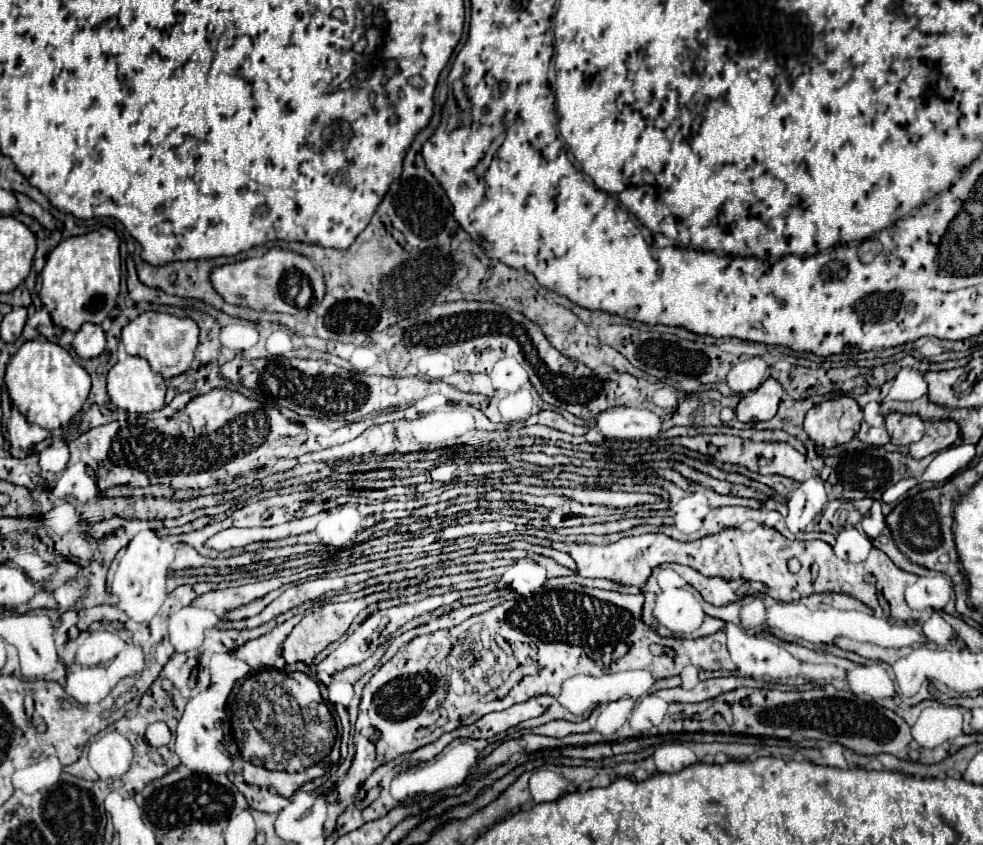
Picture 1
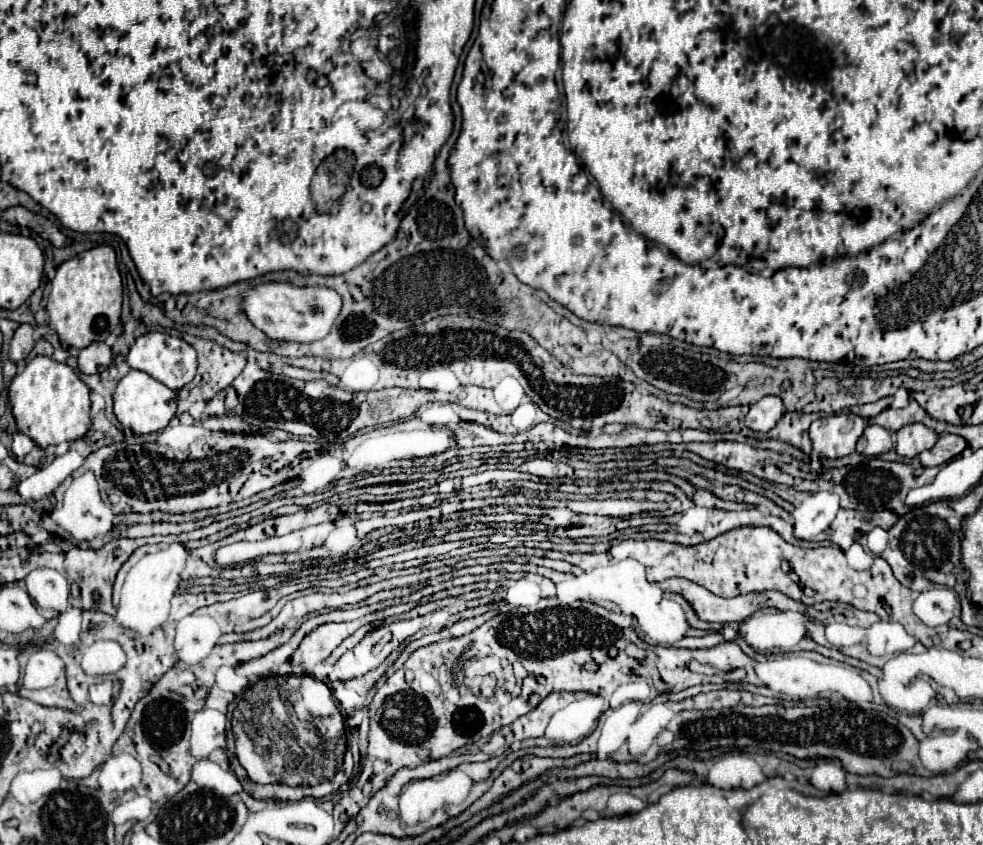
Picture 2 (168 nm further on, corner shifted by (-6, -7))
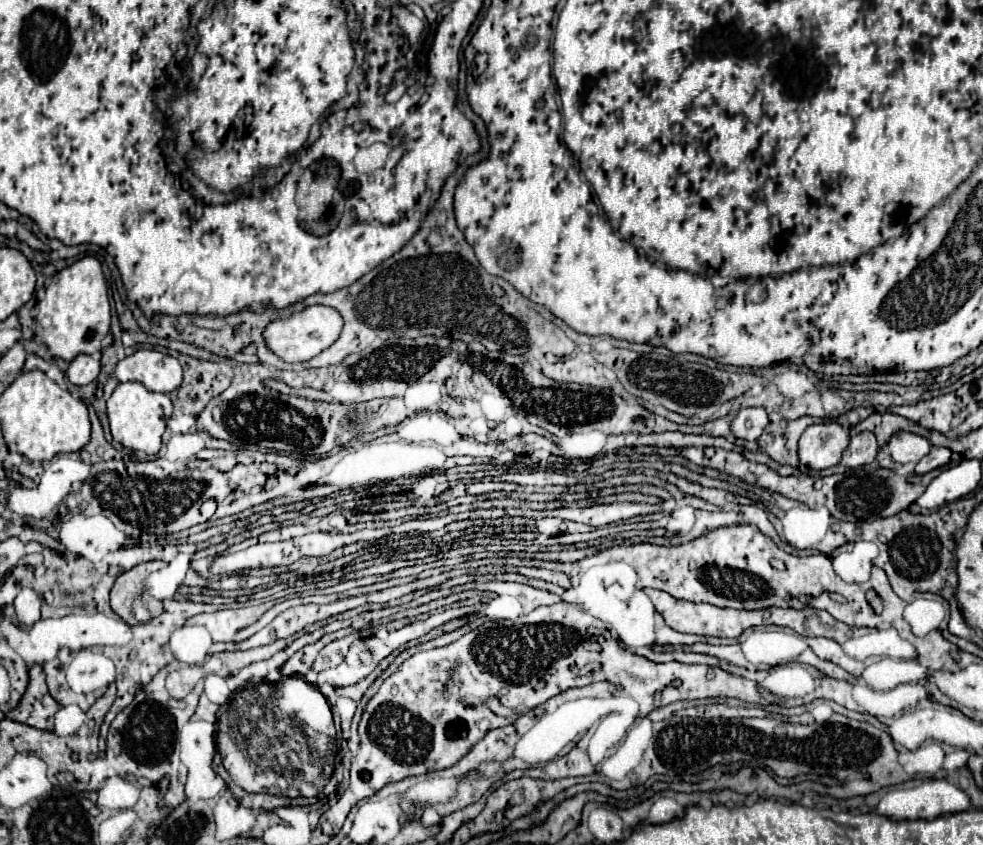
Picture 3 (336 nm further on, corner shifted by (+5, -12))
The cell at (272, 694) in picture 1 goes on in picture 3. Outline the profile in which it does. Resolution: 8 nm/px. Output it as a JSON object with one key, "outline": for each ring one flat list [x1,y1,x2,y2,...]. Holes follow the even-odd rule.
{"outline":[[300,677,236,691,218,719,216,743,228,775,238,787,248,791,240,799,244,807,272,811,276,807,300,805,300,799,290,797,314,797,322,789,327,797,336,790,332,773,338,745,332,709,324,695]]}

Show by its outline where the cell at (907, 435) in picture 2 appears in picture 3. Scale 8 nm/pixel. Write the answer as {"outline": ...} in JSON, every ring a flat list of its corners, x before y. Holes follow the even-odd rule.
{"outline":[[904,431,894,433,892,439,888,441,890,455,896,463,918,463,924,455,928,455,930,447,932,445,928,439]]}

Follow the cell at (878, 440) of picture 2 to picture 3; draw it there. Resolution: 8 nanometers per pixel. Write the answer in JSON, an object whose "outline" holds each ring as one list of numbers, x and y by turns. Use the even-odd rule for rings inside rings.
{"outline":[[870,431,858,433,850,439,850,445,846,447,840,465,854,469,854,467,872,463,876,459,876,453,878,453,878,441,874,439,874,433]]}

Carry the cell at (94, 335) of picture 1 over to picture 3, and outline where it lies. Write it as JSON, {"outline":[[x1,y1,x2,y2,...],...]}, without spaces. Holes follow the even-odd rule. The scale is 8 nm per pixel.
{"outline":[[78,355,68,365,68,381,74,385,88,385,92,383,100,373,100,361,92,355]]}

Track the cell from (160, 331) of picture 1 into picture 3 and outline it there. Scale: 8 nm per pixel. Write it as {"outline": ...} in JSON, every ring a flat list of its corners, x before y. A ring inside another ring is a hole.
{"outline":[[140,349,116,365,118,381,140,381,148,391,172,393,182,383,182,365,176,357,156,349]]}

